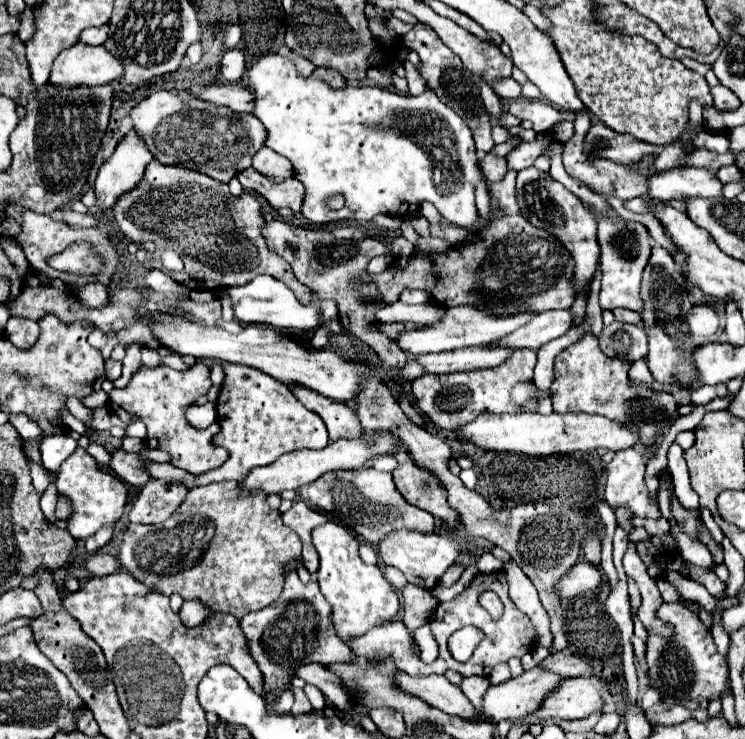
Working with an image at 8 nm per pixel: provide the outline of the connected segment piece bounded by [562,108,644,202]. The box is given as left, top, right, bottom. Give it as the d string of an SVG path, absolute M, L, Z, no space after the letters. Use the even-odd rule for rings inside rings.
M582 108L580 112L576 112L576 122L574 122L574 136L564 144L564 154L562 154L562 160L564 160L564 168L566 172L582 182L584 186L588 186L594 194L600 194L602 198L608 198L608 196L618 196L622 202L630 200L630 198L636 198L636 196L644 196L644 176L640 170L636 168L630 168L630 166L612 166L612 162L604 162L604 160L594 160L594 158L584 158L582 150L580 150L580 142L584 142L584 134L586 130L590 130L592 126L592 116L590 116L590 110L588 108Z

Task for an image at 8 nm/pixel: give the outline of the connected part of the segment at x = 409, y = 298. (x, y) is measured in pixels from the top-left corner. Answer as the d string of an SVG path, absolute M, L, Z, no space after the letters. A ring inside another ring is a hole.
M404 290L398 300L400 300L402 304L424 304L424 302L428 302L430 298L426 296L424 290Z

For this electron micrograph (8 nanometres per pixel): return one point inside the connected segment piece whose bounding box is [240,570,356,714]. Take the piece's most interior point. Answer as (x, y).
(297, 626)

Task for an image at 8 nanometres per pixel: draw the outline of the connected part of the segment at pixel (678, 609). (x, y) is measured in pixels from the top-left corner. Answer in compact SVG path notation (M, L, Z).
M662 604L656 614L660 620L670 622L676 628L676 634L672 638L660 638L650 634L646 646L646 662L652 676L652 686L660 690L660 694L666 698L664 704L670 706L688 698L710 700L714 696L722 696L724 684L728 680L728 666L718 654L710 630L680 604Z

